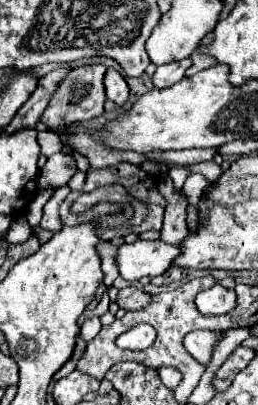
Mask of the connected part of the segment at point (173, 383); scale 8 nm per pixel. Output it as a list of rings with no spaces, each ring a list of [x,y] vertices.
[[[161,368],[159,370],[159,378],[161,378],[161,382],[167,386],[167,388],[177,388],[177,384],[181,382],[181,374],[179,374],[179,370],[175,370],[175,368]]]

